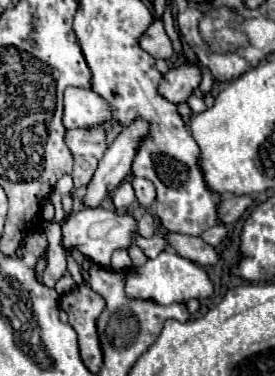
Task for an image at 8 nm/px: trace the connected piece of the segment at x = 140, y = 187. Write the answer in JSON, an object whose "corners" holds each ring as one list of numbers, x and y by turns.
{"corners":[[134,178,132,180,132,186,134,186,134,192,136,192,136,200,144,208,152,206,152,202,156,200,156,190,154,190,152,182,150,180,144,180,144,178]]}

